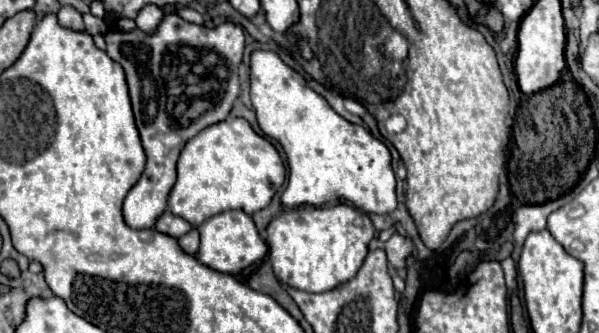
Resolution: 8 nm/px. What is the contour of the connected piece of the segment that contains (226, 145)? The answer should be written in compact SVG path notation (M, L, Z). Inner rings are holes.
M228 118L188 140L178 160L178 180L168 196L168 208L192 226L224 210L254 214L270 204L284 178L286 168L272 142L258 136L244 118Z

